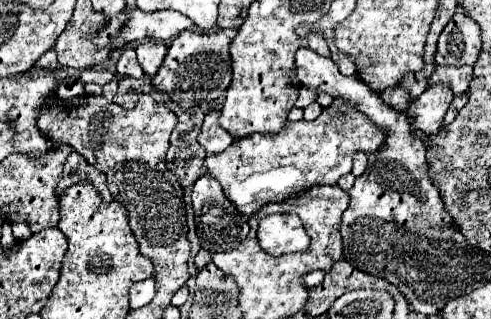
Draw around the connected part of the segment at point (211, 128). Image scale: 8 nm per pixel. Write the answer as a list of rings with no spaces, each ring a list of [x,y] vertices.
[[[209,111],[205,115],[203,121],[203,129],[199,133],[199,143],[209,151],[209,153],[217,153],[217,151],[225,151],[231,143],[233,143],[233,135],[227,133],[221,125],[219,125],[219,111]]]

